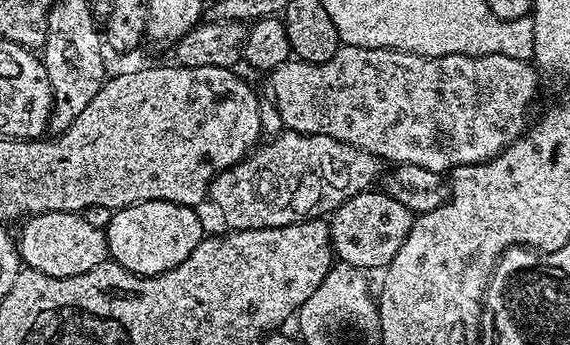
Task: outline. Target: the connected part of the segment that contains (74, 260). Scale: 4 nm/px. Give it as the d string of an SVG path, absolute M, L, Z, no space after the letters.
M51 212L34 214L21 230L21 238L16 239L21 261L30 270L38 270L47 276L79 276L91 272L109 258L109 245L105 231L91 224L80 213Z

